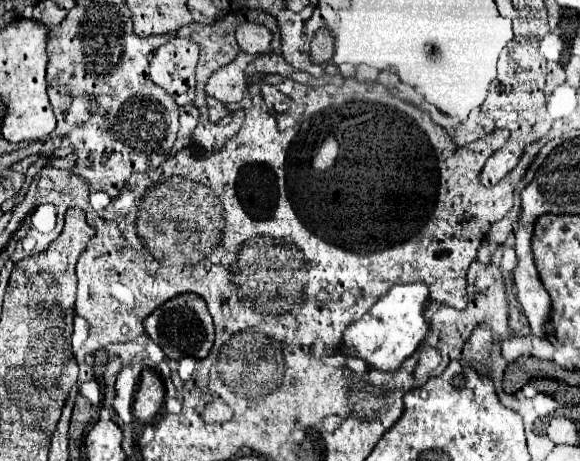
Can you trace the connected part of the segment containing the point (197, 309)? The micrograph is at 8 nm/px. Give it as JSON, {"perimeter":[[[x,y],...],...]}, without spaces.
{"perimeter":[[[184,293],[178,295],[176,299],[164,303],[158,307],[146,321],[144,329],[150,335],[150,339],[160,345],[160,349],[170,357],[170,359],[204,359],[210,353],[210,347],[214,343],[214,323],[208,313],[206,301],[194,293]]]}

